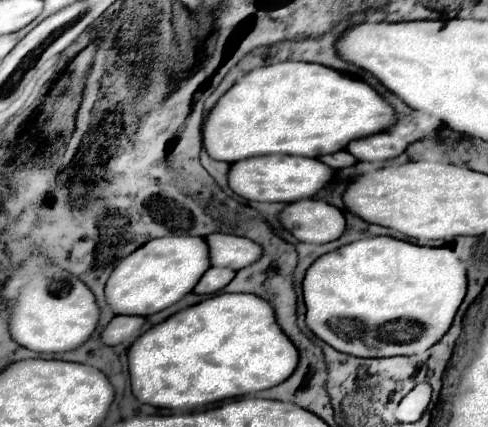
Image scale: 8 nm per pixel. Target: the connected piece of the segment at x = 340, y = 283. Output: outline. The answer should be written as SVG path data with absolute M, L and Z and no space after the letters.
M373 236L373 238L361 238L355 240L351 244L345 244L333 252L327 252L323 256L319 256L305 272L303 278L303 302L305 302L305 324L307 328L321 338L323 342L327 342L329 346L333 346L339 352L351 354L351 356L359 356L359 358L381 358L381 356L411 356L411 354L419 354L425 352L427 348L431 348L451 326L453 316L459 308L459 304L463 302L467 292L467 272L465 266L459 258L455 258L455 254L449 248L427 248L427 246L417 246L411 242L403 242L391 236Z

